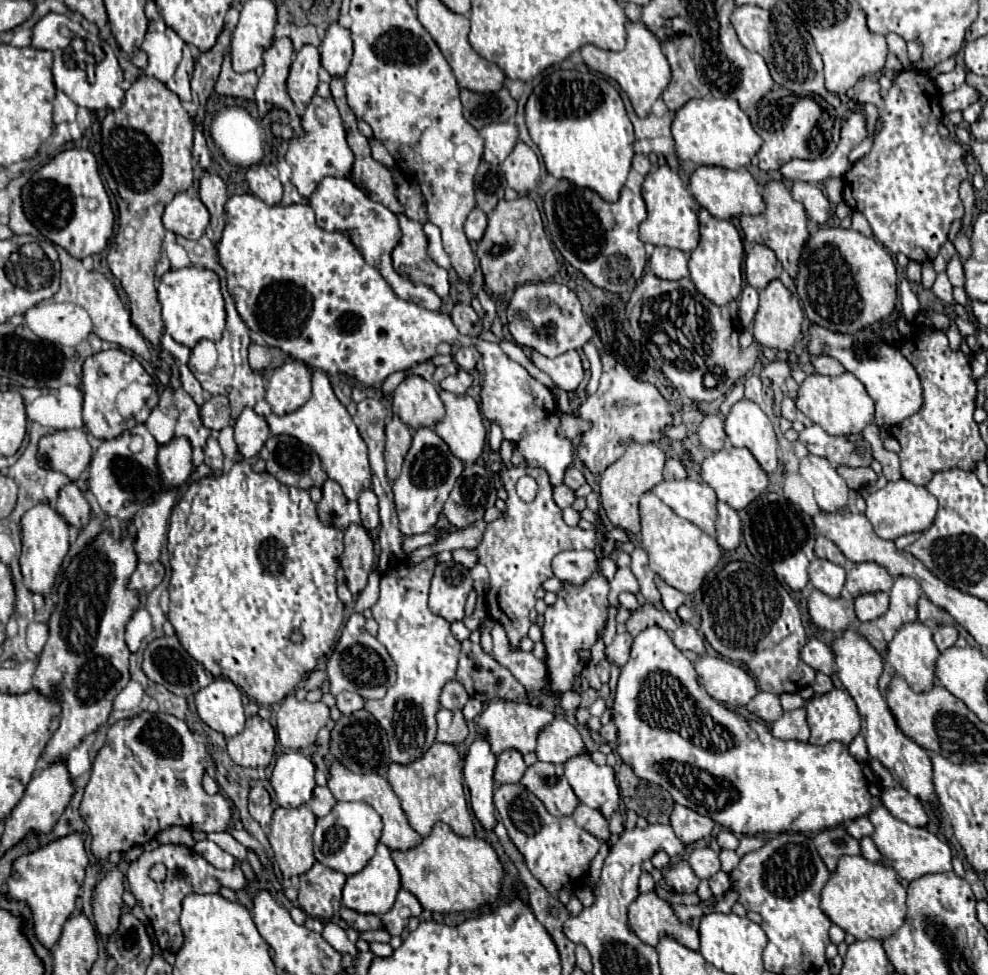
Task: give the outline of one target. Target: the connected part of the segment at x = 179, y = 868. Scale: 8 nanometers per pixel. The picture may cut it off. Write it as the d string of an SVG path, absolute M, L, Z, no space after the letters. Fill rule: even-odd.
M171 844L159 846L153 852L143 852L141 858L131 862L127 880L129 880L129 890L133 892L137 902L143 906L147 918L151 920L151 924L155 928L155 938L157 938L159 946L173 954L177 954L183 946L183 932L179 926L179 916L181 916L181 902L185 896L189 896L189 894L219 894L221 886L227 886L237 892L237 890L243 890L247 884L241 868L233 868L231 872L217 870L203 856L199 856L193 848L171 846ZM159 862L165 864L165 868L167 868L167 878L163 882L155 882L149 876L151 868Z

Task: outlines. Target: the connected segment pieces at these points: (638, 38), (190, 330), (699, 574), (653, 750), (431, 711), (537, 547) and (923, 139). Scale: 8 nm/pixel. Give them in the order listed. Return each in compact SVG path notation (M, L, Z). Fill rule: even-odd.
M629 22L629 26L627 26L625 50L607 52L607 50L599 50L597 46L587 44L581 48L581 56L583 56L583 62L587 64L587 68L613 78L621 86L621 90L629 96L633 110L639 118L645 118L651 112L651 104L663 94L663 90L667 88L669 78L671 78L669 62L667 62L665 54L661 52L657 38L643 24L635 24L635 22Z
M195 266L169 270L161 276L161 286L157 288L157 292L159 302L163 306L165 332L169 332L175 342L193 348L203 338L209 338L213 342L221 338L225 326L225 304L221 296L219 278L213 270Z
M645 492L641 496L639 516L641 516L641 544L649 554L651 570L657 572L669 586L685 594L693 594L695 590L699 590L705 576L717 566L721 558L719 544L689 520L679 518L653 492Z
M659 626L647 628L643 630L639 636L635 636L633 648L631 648L631 658L627 660L625 666L621 666L621 676L619 676L619 684L617 684L617 704L613 704L613 722L617 726L617 736L619 736L619 744L617 744L617 754L621 756L621 760L635 772L635 776L659 784L663 786L677 804L691 808L695 812L699 812L701 816L707 816L711 820L715 820L717 824L729 828L733 834L749 834L755 836L757 832L817 832L823 828L831 828L837 826L845 820L863 816L869 812L871 806L881 804L881 784L877 782L873 770L869 768L869 764L859 764L855 758L849 756L847 746L843 746L841 742L829 742L827 746L813 746L813 744L805 744L805 742L797 742L797 740L777 740L771 736L769 728L765 724L759 722L749 722L743 716L737 716L735 712L727 710L723 704L719 704L717 700L713 700L707 690L701 686L701 682L697 680L697 672L693 668L693 664L683 656L683 652L671 642L671 638L667 636L665 630L659 630Z
M435 556L423 560L417 566L409 566L405 560L381 576L381 596L371 608L375 622L379 624L379 642L387 648L397 664L397 684L381 700L367 700L363 710L373 714L383 726L391 746L391 762L411 764L419 760L435 742L437 722L435 714L441 708L439 696L443 686L455 678L461 644L453 638L449 622L433 614L427 606L429 584L435 570Z
M511 466L505 474L503 474L503 486L509 494L509 500L507 500L507 506L509 506L509 512L507 516L499 516L497 520L489 522L487 524L487 530L483 534L483 540L481 544L475 548L477 556L479 556L479 564L485 564L487 570L489 570L489 576L491 576L491 586L489 586L489 592L487 592L487 610L489 610L489 616L499 622L505 630L507 630L507 636L511 638L511 644L513 646L519 646L519 640L523 636L527 636L527 630L531 626L531 620L529 620L529 612L535 608L535 592L539 590L539 586L543 584L543 580L551 578L553 572L551 572L551 560L557 552L563 552L563 550L581 550L581 548L595 548L597 546L597 536L595 536L595 530L581 530L581 528L571 528L563 522L561 518L561 508L553 502L551 498L551 482L549 482L549 474L543 470L543 468L529 468L529 466ZM523 476L531 476L537 480L539 484L539 492L535 496L533 502L523 502L517 492L515 492L515 484L519 478Z
M903 70L897 74L887 98L881 98L877 80L869 76L861 78L861 82L849 92L849 96L861 98L861 102L873 102L879 108L879 116L883 118L883 128L875 136L871 152L857 160L845 174L845 204L853 210L859 210L867 218L875 238L881 240L889 252L903 252L909 260L915 260L919 264L933 260L939 254L941 246L947 242L951 222L963 218L959 184L967 178L967 166L963 160L965 150L961 148L961 144L955 140L941 140L937 134L937 124L943 116L943 112L939 110L939 90L925 74L917 70Z

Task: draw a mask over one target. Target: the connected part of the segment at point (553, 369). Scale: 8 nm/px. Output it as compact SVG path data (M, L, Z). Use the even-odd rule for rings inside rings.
M531 350L531 362L541 372L545 372L553 380L553 384L561 390L575 390L579 386L579 382L583 380L581 358L575 350L569 350L555 358L547 358L547 356L539 354L537 350Z

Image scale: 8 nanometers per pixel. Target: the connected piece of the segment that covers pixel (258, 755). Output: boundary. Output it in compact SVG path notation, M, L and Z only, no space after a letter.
M251 716L247 718L243 734L237 734L227 740L227 750L233 762L239 766L267 768L269 762L273 760L275 744L277 744L275 728L267 720Z

